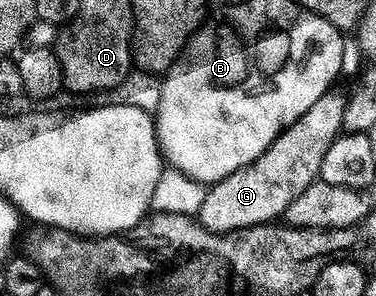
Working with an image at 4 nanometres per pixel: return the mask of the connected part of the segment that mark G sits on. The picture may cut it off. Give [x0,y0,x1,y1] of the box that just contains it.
[197,91,345,235]

